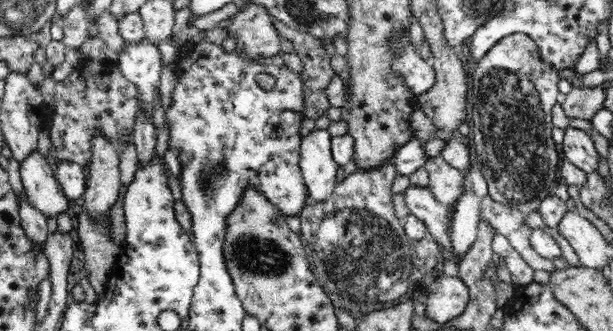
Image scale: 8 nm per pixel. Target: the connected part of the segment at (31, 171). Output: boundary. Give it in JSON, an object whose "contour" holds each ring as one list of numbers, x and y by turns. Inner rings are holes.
{"contour":[[32,148,28,156,19,164,22,178,23,190,32,206,35,206,45,214,58,216,60,212,68,210,69,198,58,188,55,178,54,163,48,159,37,148]]}

